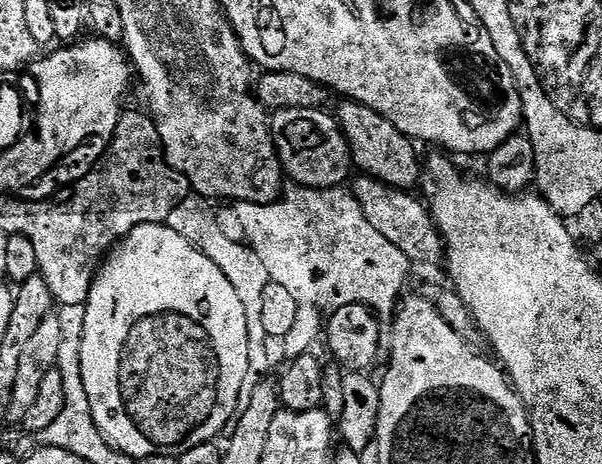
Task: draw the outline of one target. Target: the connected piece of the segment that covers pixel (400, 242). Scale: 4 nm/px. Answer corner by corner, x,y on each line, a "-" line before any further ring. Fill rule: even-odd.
365,174
357,177
359,180
352,185
354,197
360,202
364,210
364,218
392,242
392,246
402,250
415,265
434,264
444,256
444,241
442,234
434,222
433,215
409,191
401,188
390,188
384,182
375,180

